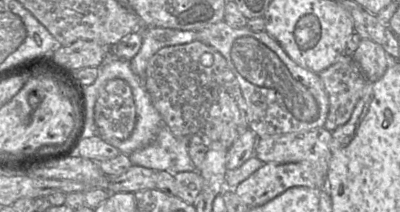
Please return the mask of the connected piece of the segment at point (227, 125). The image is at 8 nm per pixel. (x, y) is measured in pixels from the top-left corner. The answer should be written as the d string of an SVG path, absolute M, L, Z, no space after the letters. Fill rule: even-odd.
M194 40L191 43L167 46L158 50L150 58L147 64L145 72L145 85L151 96L152 104L161 115L164 125L166 125L171 130L172 134L178 140L186 143L187 145L189 143L203 143L207 147L208 143L217 141L224 145L226 148L230 148L234 141L249 129L247 123L247 114L245 113L245 101L234 73L228 66L226 59L223 57L223 55L221 55L221 53L201 41Z

